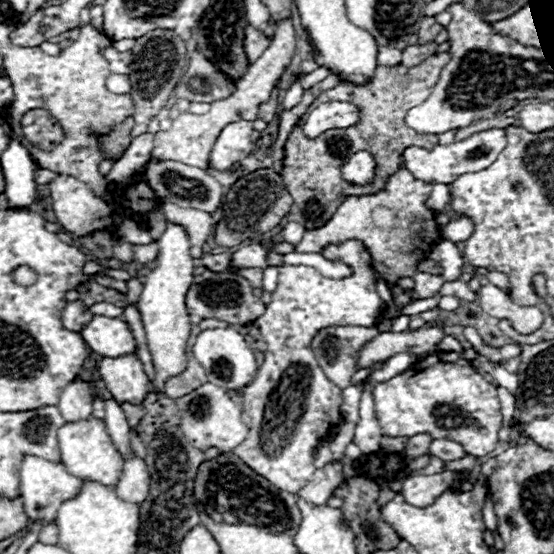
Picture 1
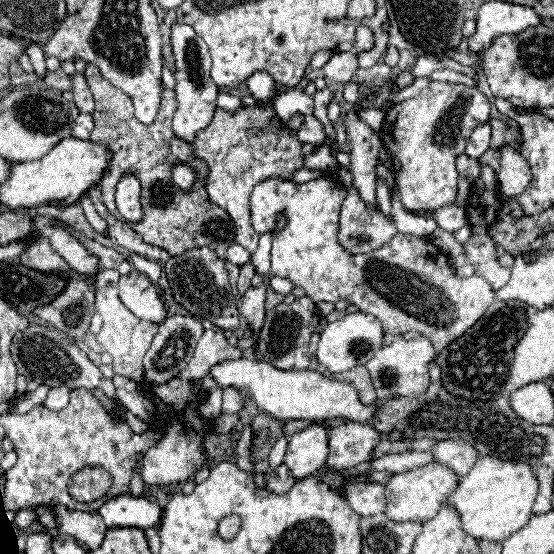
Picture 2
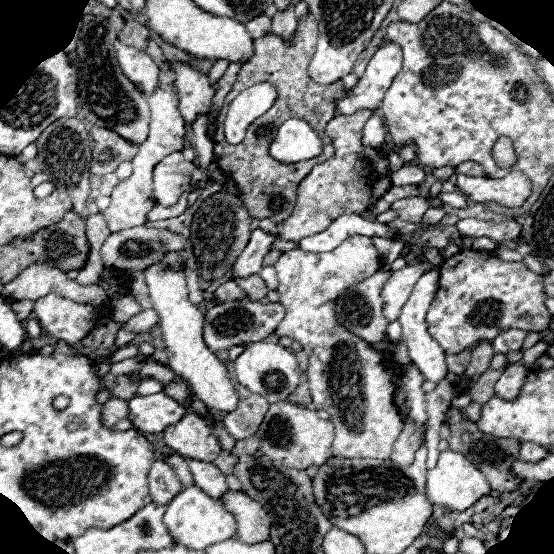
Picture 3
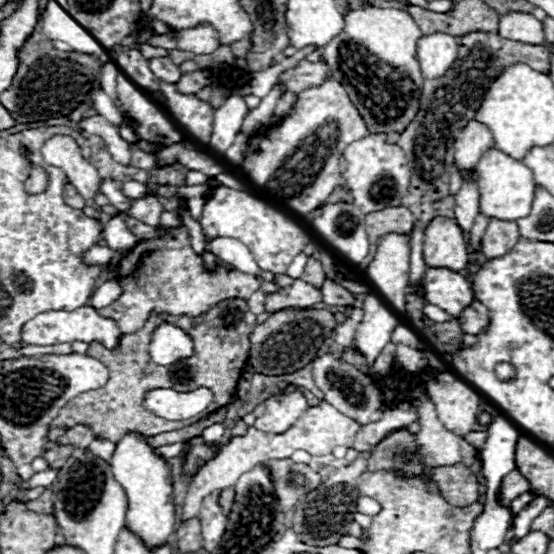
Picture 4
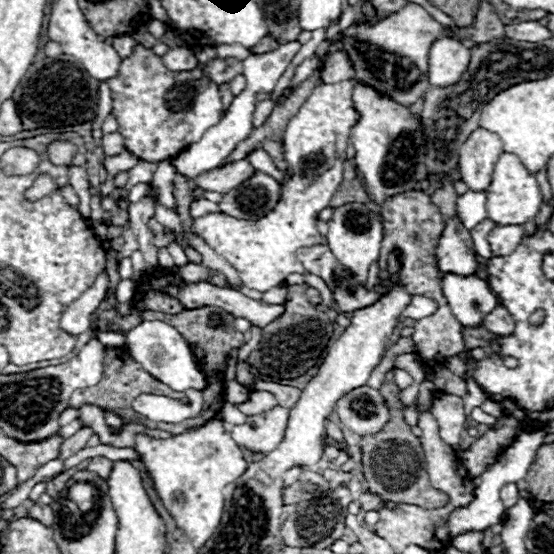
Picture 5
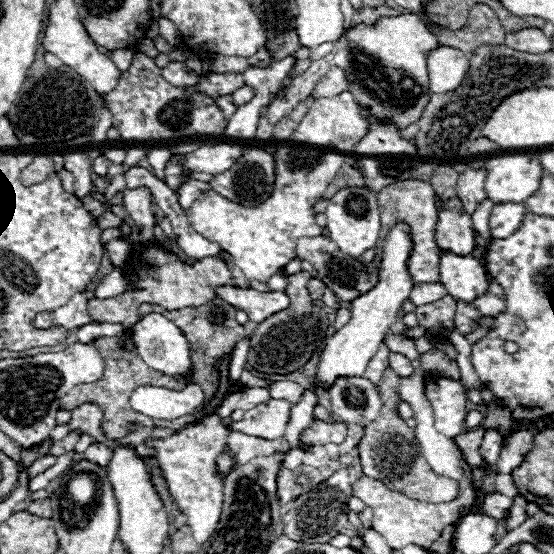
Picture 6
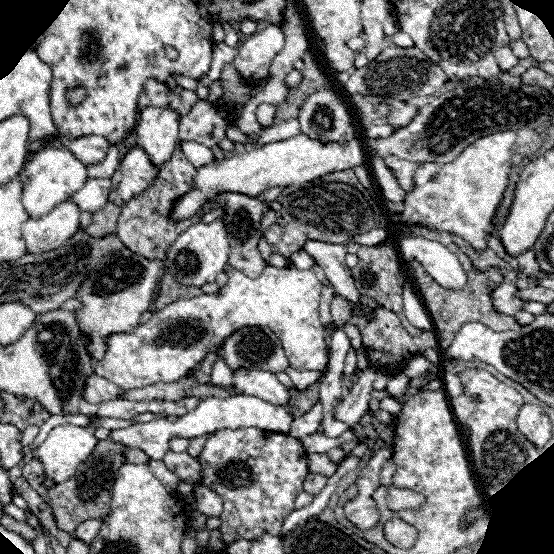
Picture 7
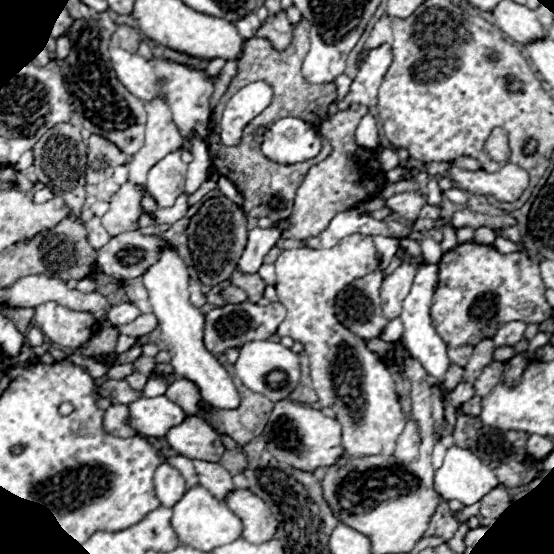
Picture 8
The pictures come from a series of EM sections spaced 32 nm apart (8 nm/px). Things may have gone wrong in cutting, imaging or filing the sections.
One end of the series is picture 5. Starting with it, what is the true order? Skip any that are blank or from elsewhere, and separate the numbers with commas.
5, 7, 6, 8, 3, 4, 1, 2

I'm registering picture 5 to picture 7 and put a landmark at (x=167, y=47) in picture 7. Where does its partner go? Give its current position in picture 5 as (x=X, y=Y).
(x=518, y=363)

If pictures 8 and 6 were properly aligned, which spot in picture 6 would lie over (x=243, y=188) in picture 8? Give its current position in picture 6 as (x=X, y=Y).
(x=229, y=353)

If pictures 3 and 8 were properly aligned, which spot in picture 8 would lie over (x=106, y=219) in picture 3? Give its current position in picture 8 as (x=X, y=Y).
(x=104, y=225)

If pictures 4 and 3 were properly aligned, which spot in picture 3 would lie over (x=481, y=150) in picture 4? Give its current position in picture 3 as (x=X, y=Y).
(x=243, y=526)

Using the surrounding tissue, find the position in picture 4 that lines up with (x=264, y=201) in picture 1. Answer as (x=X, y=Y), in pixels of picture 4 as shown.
(x=273, y=343)

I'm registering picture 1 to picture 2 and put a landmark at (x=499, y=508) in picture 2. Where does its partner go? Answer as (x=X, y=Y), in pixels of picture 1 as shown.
(x=90, y=538)

